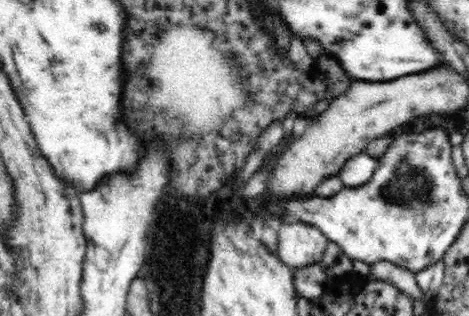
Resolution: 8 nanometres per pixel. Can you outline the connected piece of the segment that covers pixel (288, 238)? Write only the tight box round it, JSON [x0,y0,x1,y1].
[276,222,329,270]

